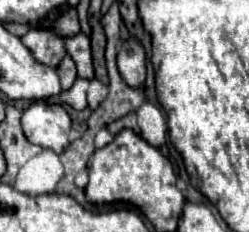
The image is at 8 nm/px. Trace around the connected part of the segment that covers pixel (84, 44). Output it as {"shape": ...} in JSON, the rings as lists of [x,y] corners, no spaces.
{"shape":[[[78,32],[74,36],[66,38],[66,52],[72,56],[78,68],[80,78],[94,78],[92,70],[92,54],[90,54],[90,38],[84,32]]]}

